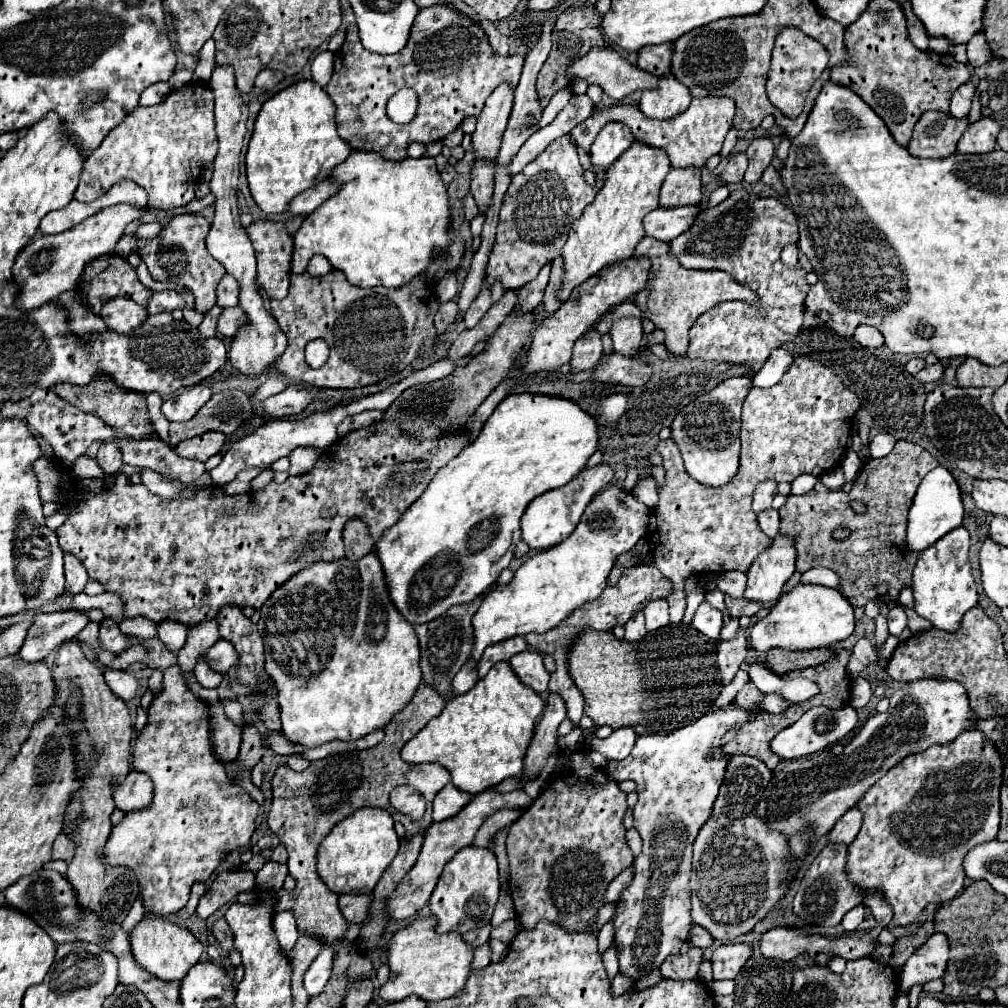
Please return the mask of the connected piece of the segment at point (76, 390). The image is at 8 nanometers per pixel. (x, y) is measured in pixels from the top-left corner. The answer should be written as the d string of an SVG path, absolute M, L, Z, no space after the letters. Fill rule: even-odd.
M96 376L94 382L90 382L86 388L74 386L74 384L60 384L54 388L54 392L58 396L62 396L66 402L74 404L78 410L98 416L106 426L118 428L116 432L120 438L146 440L146 438L156 436L156 430L154 430L150 416L148 416L146 398L138 392L122 392L122 388L118 388L112 380L106 380L106 376ZM120 428L124 428L124 430L120 430Z

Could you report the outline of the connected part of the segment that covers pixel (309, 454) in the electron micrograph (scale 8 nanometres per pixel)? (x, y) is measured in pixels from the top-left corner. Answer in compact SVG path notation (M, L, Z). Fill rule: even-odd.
M296 448L290 454L290 474L308 472L308 468L318 460L320 452L316 448Z

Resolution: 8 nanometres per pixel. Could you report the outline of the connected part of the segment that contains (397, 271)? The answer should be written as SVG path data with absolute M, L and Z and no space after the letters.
M354 150L344 164L334 168L332 178L342 184L342 190L334 194L334 198L326 200L326 204L316 208L296 232L292 274L306 272L308 260L314 254L322 254L324 258L328 258L332 268L344 272L348 282L360 288L400 288L420 274L424 274L424 280L428 280L430 284L438 284L450 272L458 272L464 256L464 238L452 228L454 218L448 204L448 192L436 170L434 158L406 158L394 162L382 158L378 152Z

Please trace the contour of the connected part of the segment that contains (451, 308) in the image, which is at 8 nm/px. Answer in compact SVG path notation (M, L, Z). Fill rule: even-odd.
M446 302L446 304L442 304L442 306L438 308L438 312L436 312L436 316L434 316L438 334L450 330L450 326L454 324L456 314L458 314L458 304L456 304L456 302Z

